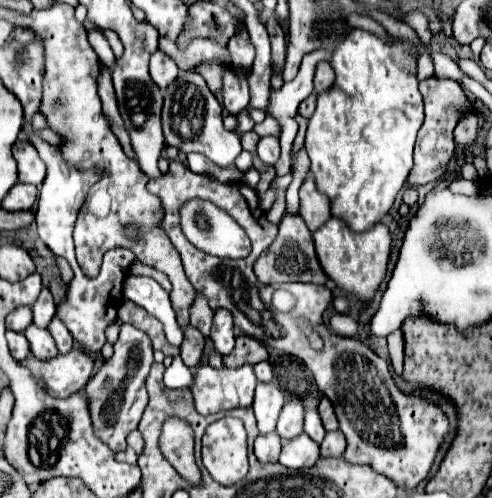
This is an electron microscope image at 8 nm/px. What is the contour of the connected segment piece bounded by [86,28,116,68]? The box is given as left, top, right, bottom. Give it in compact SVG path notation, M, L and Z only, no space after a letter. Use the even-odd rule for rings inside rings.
M86 28L86 34L88 34L88 42L90 42L90 46L94 48L94 52L98 54L98 58L100 58L108 68L112 68L116 58L114 58L114 54L112 54L110 44L108 44L108 40L104 38L104 34L102 34L98 28L92 28L92 30Z

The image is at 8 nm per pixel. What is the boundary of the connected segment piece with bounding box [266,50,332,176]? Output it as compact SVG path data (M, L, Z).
M316 50L304 56L302 66L298 76L292 82L284 82L280 90L272 90L270 94L270 104L266 112L274 116L282 124L282 136L280 136L280 146L282 146L282 156L274 164L276 176L284 176L290 172L290 148L294 142L294 136L298 132L298 124L294 122L294 114L298 112L298 104L306 100L312 94L312 78L318 62L330 60L332 52L330 50Z

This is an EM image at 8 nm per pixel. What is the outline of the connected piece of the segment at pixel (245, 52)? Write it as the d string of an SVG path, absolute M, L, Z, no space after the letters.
M240 30L228 44L228 50L230 50L230 56L232 56L232 62L236 68L250 68L255 58L254 46L250 42L250 36L246 30Z

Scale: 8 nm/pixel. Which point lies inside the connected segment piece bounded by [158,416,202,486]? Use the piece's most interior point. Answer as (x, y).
(176, 442)

